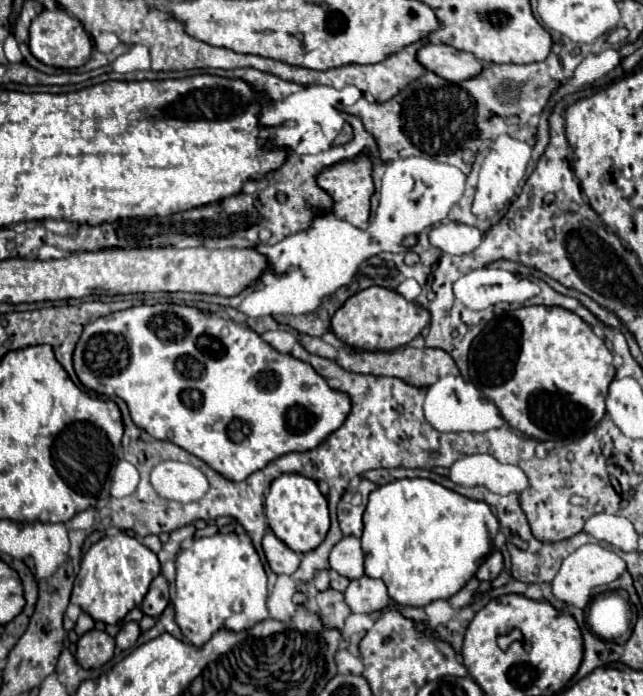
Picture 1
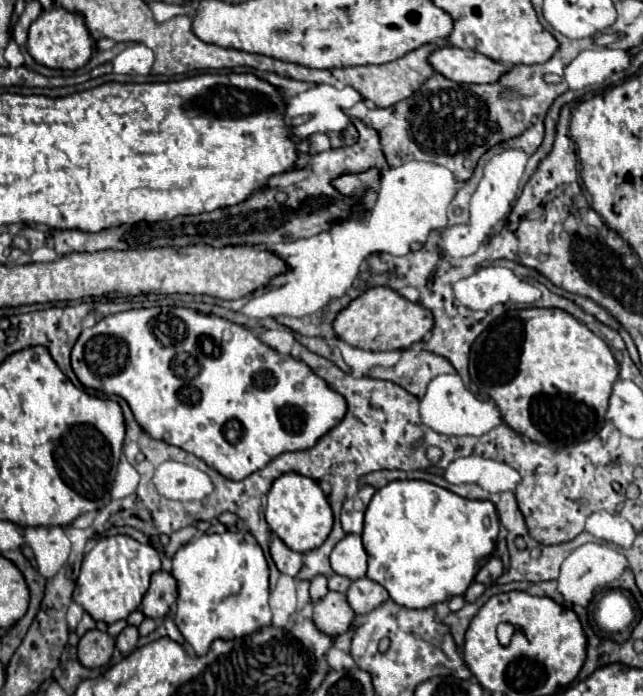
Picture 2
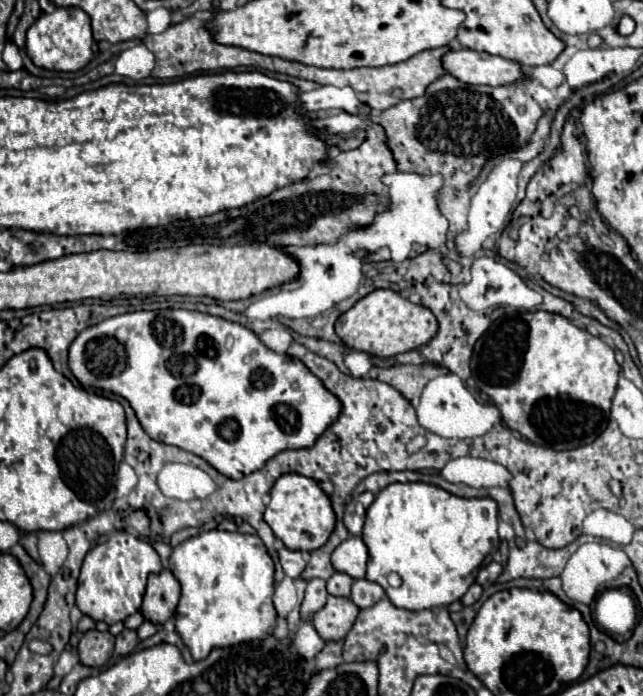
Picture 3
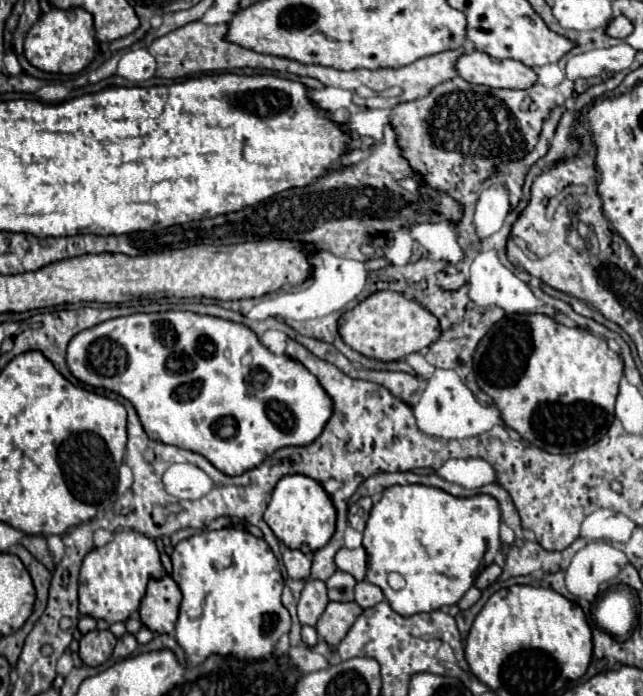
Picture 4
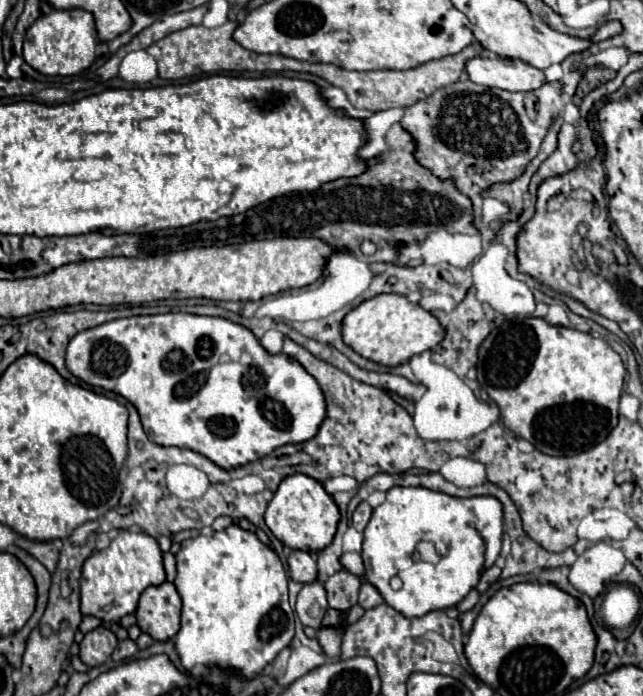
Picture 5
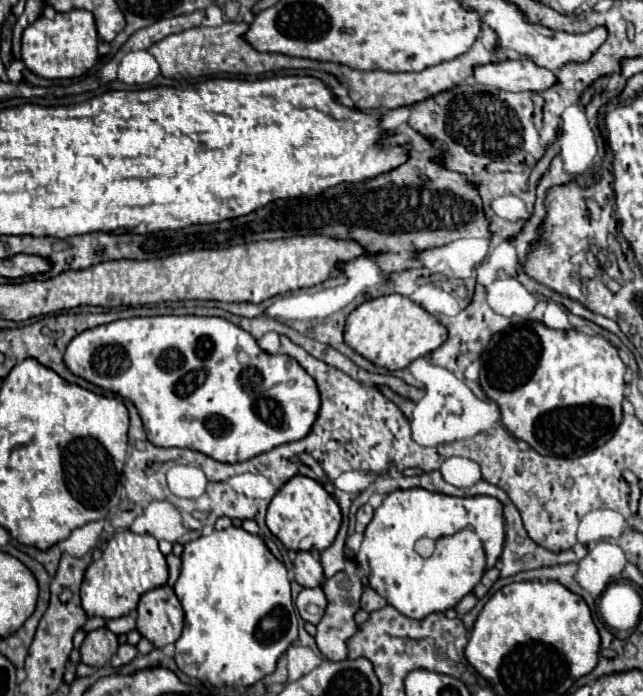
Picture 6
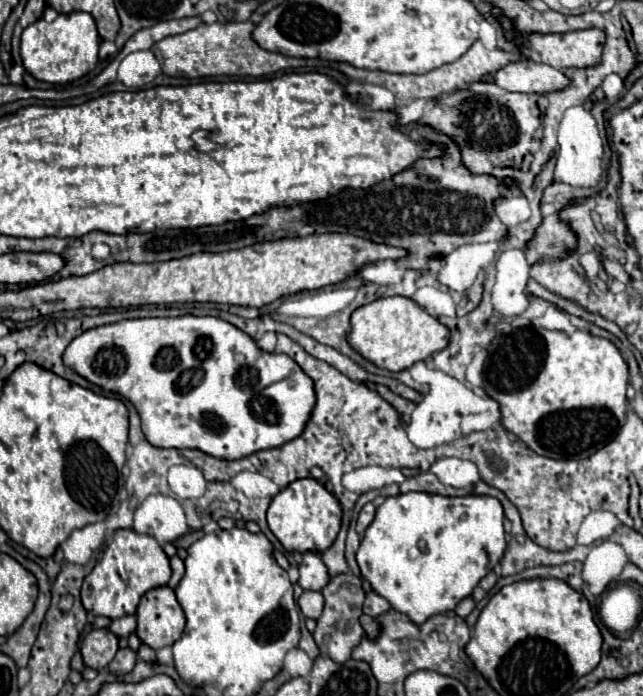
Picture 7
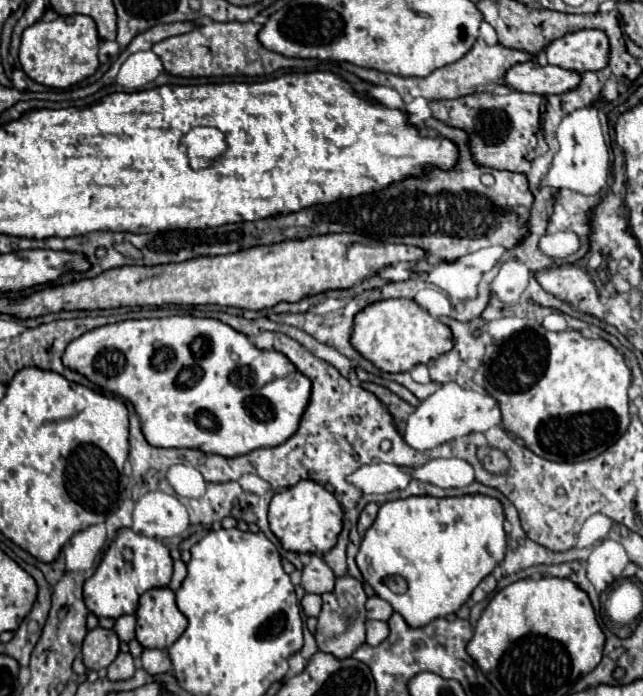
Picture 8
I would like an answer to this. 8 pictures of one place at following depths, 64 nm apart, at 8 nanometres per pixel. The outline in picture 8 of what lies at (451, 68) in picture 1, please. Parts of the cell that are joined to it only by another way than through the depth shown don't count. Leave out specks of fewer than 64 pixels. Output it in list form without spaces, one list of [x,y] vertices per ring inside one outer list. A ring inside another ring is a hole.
[[[534,62],[516,64],[508,70],[504,84],[518,92],[534,94],[564,94],[572,88],[578,88],[580,74],[574,70],[564,70],[560,66],[540,66]]]

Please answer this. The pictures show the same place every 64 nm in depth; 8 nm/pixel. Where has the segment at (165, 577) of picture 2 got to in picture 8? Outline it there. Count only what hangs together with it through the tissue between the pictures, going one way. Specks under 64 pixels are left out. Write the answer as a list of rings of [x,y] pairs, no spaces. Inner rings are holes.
[[[152,588],[144,592],[140,596],[136,620],[136,640],[142,648],[170,648],[188,626],[170,588]]]

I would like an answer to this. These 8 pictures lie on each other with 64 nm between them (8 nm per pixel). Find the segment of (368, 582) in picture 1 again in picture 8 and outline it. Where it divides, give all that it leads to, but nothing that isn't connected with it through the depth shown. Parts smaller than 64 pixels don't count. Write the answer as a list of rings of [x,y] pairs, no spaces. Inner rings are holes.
[[[378,596],[368,598],[366,610],[368,610],[368,618],[370,618],[370,620],[384,620],[384,622],[390,620],[390,616],[394,614],[392,606],[390,606],[386,600],[378,598]]]

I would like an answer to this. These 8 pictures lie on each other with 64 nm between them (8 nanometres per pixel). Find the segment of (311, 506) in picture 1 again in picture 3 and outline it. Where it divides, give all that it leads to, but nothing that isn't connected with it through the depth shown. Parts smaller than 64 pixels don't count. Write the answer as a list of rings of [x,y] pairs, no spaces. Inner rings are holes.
[[[284,474],[276,480],[270,492],[270,502],[266,506],[264,520],[290,550],[312,552],[326,544],[328,536],[332,534],[336,514],[330,506],[330,498],[322,492],[316,480],[306,478],[302,474]]]

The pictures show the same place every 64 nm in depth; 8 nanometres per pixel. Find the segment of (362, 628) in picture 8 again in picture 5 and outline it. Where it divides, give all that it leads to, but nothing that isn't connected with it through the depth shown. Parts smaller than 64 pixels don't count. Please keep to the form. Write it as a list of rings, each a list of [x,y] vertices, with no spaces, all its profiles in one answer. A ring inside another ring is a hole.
[[[340,570],[334,576],[330,576],[324,582],[324,588],[328,592],[330,608],[340,608],[340,612],[348,612],[348,608],[352,608],[352,604],[358,604],[360,578],[348,570]],[[318,628],[318,642],[328,658],[340,656],[340,644],[346,628]]]

